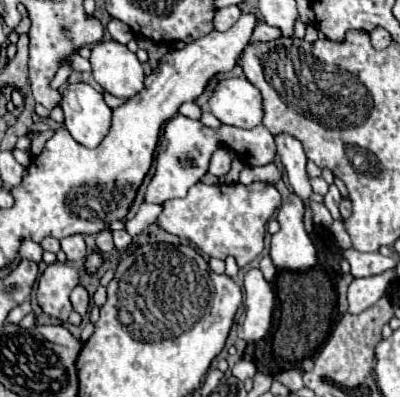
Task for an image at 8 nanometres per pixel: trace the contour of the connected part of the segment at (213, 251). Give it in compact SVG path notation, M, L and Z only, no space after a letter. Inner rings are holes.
M197 182L189 188L185 198L169 200L163 204L163 212L157 218L157 226L169 234L175 234L183 240L189 240L197 250L207 254L209 258L219 258L225 260L227 256L233 256L237 260L237 266L243 268L249 262L253 262L261 252L263 252L263 236L269 218L281 204L281 194L273 184L263 184L263 182L253 182L249 186L243 184L213 184L207 186L203 182Z

